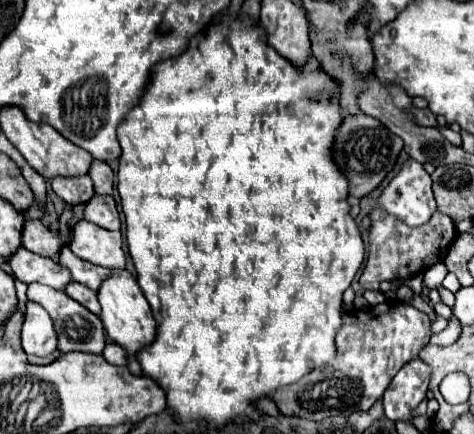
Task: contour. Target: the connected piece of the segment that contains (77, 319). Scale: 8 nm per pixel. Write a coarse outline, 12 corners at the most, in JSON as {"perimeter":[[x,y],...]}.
{"perimeter":[[29,284],[55,322],[61,352],[101,354],[99,316],[65,292]]}

